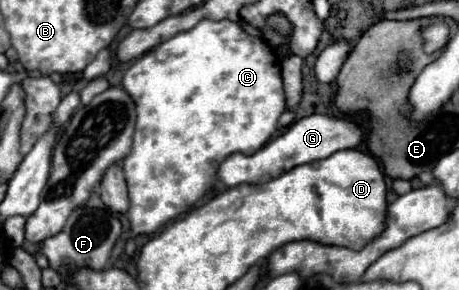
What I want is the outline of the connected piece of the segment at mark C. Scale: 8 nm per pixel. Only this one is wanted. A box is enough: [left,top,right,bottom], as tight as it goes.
[111,20,285,264]

